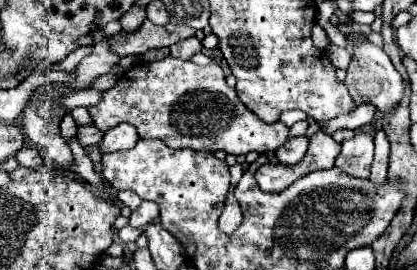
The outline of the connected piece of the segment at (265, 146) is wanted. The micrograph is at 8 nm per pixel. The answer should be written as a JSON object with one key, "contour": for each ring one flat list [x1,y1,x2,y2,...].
{"contour":[[171,56,157,62,139,62,129,68,113,88,103,92,99,106,89,106,87,110,101,132,129,122,137,128,139,138,159,138,171,148,225,150,235,156,251,150,265,154,275,152,289,138,285,124,265,124,247,110,235,88,227,86,225,74,215,62,197,66,191,60]]}

